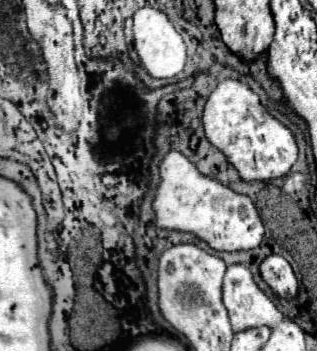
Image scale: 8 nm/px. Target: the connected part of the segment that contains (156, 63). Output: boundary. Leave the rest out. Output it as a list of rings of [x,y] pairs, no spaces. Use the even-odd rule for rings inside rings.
[[[141,7],[133,15],[133,33],[135,33],[135,49],[139,53],[141,65],[151,73],[151,77],[173,77],[183,71],[187,57],[185,43],[165,11],[155,7]]]

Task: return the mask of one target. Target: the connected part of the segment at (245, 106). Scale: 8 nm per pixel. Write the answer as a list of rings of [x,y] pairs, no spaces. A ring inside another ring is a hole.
[[[225,79],[215,87],[205,103],[203,127],[207,139],[227,155],[245,181],[283,177],[289,173],[299,155],[299,147],[291,129],[279,119],[271,117],[267,107],[261,103],[261,97],[239,79]]]

